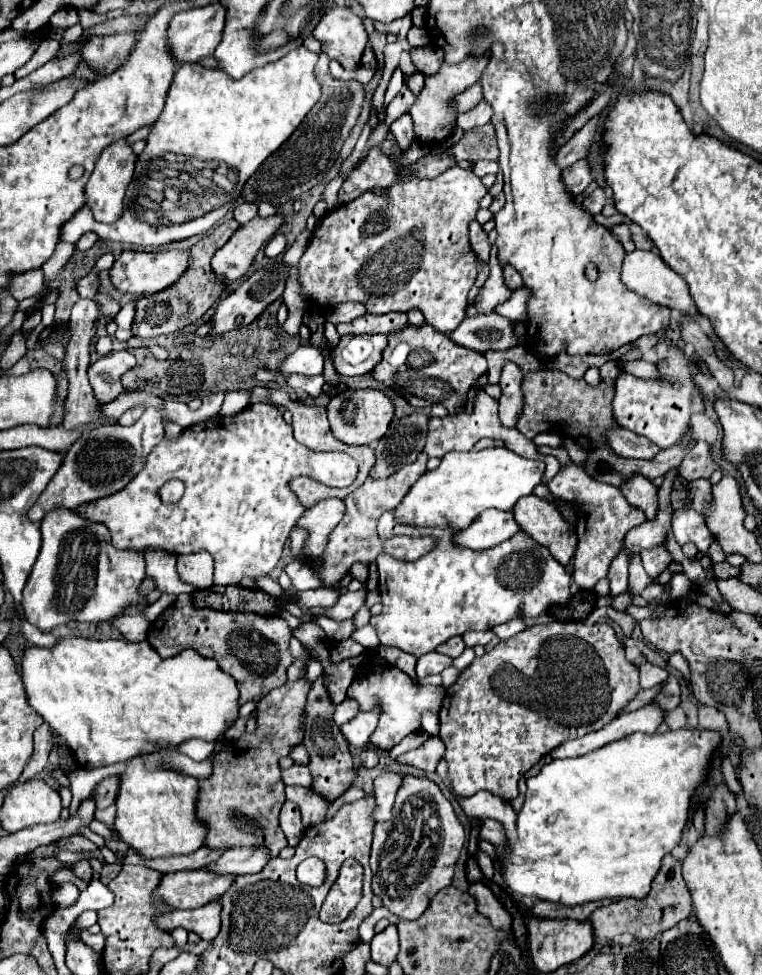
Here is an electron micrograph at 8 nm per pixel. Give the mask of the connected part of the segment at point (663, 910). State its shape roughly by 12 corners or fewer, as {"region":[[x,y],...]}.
{"region":[[665,855],[643,899],[597,907],[593,935],[653,939],[693,911],[681,861]]}

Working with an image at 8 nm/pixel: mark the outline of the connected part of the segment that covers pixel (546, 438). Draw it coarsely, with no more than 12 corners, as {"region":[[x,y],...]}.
{"region":[[545,431],[534,438],[536,445],[562,447],[560,435]]}

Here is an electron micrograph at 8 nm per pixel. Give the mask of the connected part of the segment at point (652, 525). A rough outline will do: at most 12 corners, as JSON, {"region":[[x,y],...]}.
{"region":[[679,469],[665,473],[659,487],[659,513],[625,535],[625,549],[641,549],[665,543],[671,531],[673,481]]}

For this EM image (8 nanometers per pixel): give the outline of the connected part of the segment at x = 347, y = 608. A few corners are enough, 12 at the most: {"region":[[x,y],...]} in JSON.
{"region":[[365,587],[339,595],[329,609],[315,607],[315,615],[329,619],[351,619],[365,603]]}

